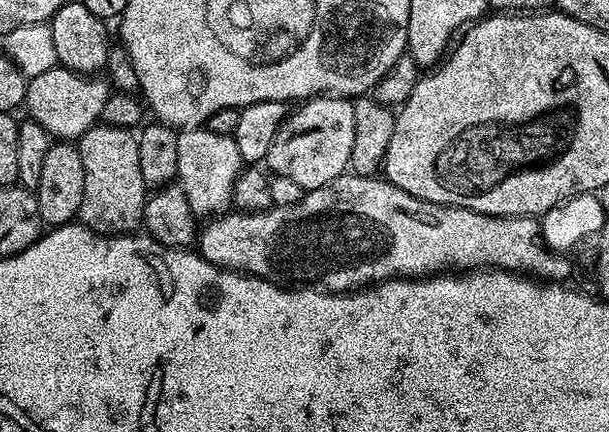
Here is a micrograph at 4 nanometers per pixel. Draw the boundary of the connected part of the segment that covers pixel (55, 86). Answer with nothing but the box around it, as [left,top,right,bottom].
[24,65,112,141]

